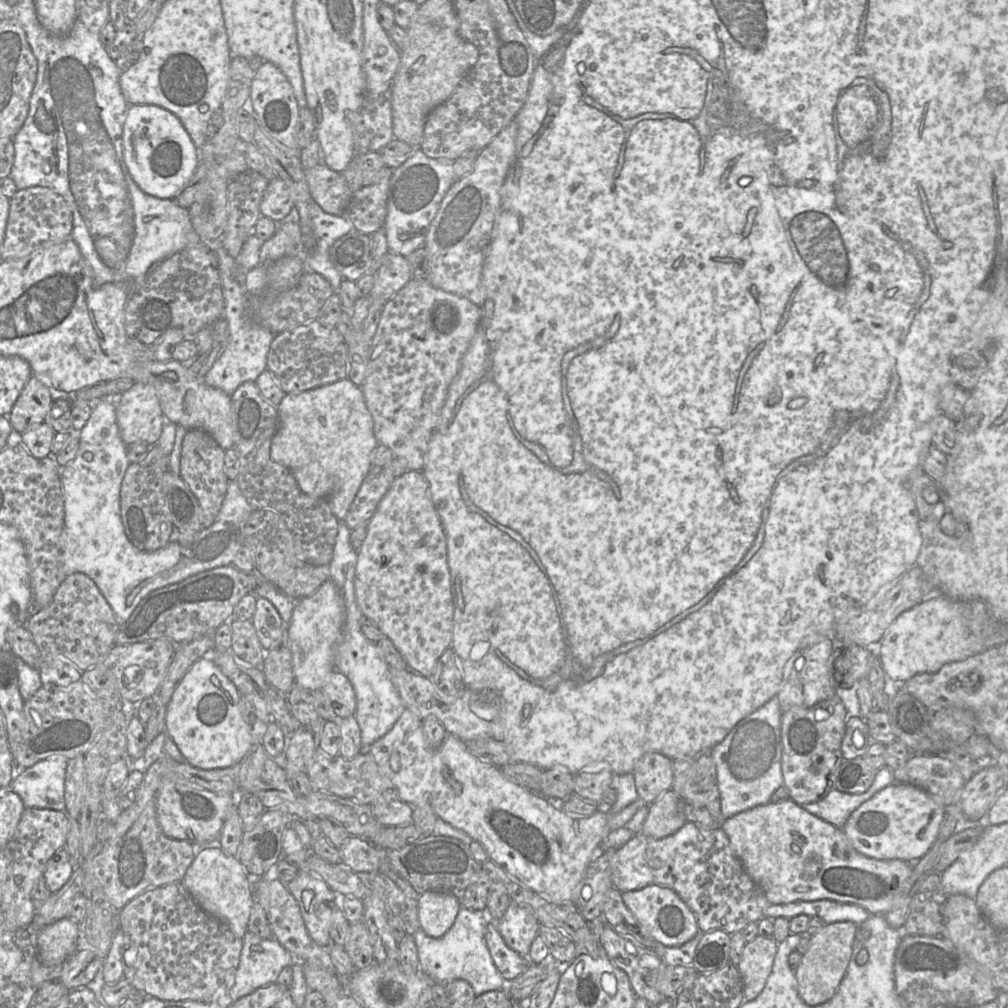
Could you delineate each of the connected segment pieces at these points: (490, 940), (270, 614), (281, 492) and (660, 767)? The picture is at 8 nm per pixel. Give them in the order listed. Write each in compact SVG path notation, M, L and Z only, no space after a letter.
M493 921L486 925L485 941L496 968L507 982L521 975L531 964L528 957L521 956L506 945Z
M257 597L251 620L264 651L275 647L281 640L286 624L275 606L266 598Z
M244 382L231 396L233 419L233 447L238 455L239 469L236 482L253 507L242 534L242 544L250 548L255 572L264 580L294 600L310 596L330 578L330 563L340 520L332 513L329 503L322 498L306 495L285 466L270 457L271 441L278 427L277 406L261 395L255 382Z
M647 752L633 765L638 795L649 806L673 786L673 759L660 752Z

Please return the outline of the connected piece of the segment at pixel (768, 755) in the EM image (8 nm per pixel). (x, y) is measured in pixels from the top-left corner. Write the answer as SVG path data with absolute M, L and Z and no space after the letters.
M777 696L742 719L710 752L717 771L716 784L720 792L722 819L770 802L772 794L784 785L782 774L781 707Z

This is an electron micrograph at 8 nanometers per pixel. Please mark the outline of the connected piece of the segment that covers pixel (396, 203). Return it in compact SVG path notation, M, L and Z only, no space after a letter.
M418 147L401 166L393 169L383 226L389 251L407 257L416 249L424 247L429 226L444 196L456 182L453 162L450 159L428 157Z

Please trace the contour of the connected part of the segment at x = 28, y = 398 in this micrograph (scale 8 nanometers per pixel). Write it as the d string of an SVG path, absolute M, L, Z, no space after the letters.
M32 373L8 415L14 434L21 435L45 422L51 404L52 399L45 379Z

